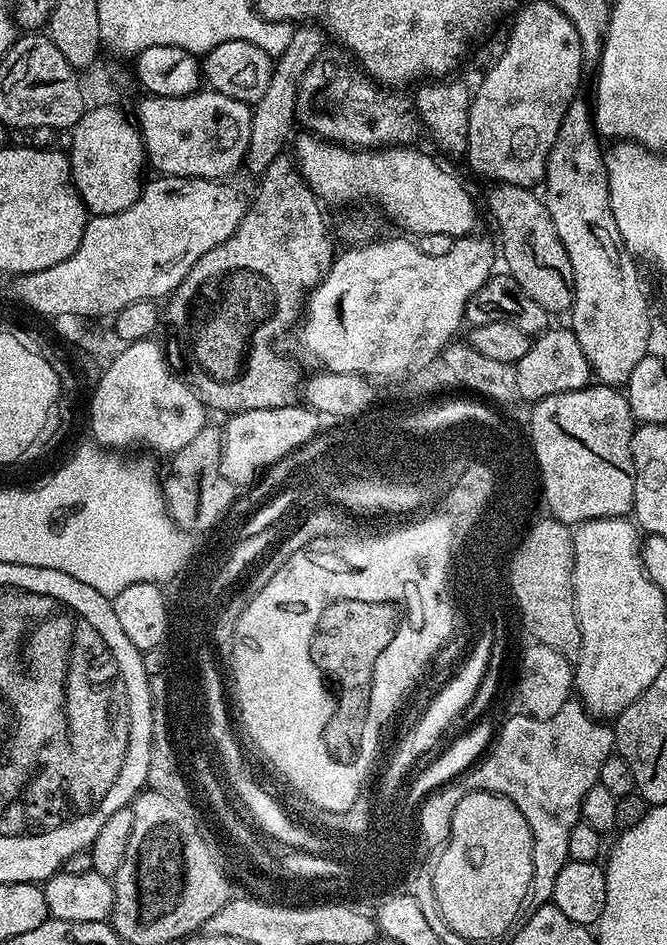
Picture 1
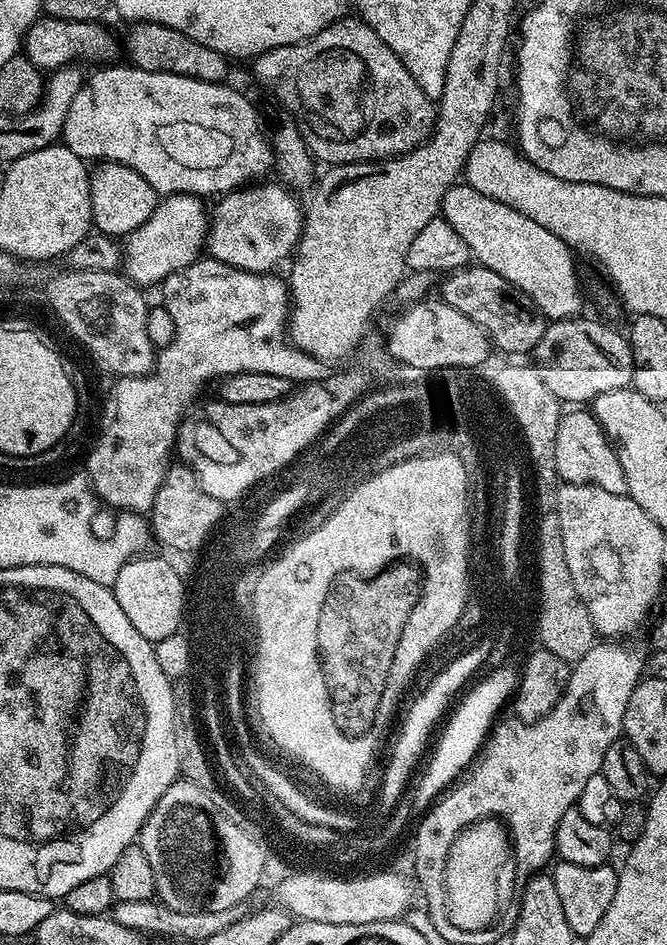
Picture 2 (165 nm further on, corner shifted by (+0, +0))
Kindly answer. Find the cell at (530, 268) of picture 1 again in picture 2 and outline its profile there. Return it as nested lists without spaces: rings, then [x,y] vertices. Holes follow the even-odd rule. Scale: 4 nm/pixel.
[[[341,18],[335,20],[330,26],[326,26],[326,30],[314,34],[312,40],[303,40],[290,46],[278,46],[274,50],[263,52],[263,54],[251,61],[252,72],[256,75],[257,82],[262,87],[269,88],[280,99],[281,106],[288,111],[285,113],[289,117],[294,118],[297,126],[300,128],[300,133],[306,142],[309,152],[324,166],[360,164],[364,160],[391,160],[397,156],[406,154],[410,150],[414,150],[419,144],[424,143],[430,135],[430,130],[436,127],[437,105],[424,93],[422,86],[418,86],[418,82],[414,82],[410,70],[406,70],[406,66],[402,66],[398,54],[394,54],[394,50],[390,50],[390,46],[386,46],[386,42],[382,42],[382,38],[378,38],[378,34],[374,34],[371,26],[365,24],[363,20],[359,18],[348,19]]]

